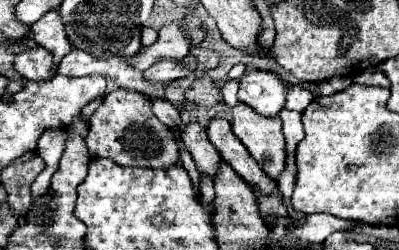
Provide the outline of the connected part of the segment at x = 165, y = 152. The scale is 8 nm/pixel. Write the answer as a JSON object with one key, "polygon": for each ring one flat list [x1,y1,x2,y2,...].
{"polygon":[[133,90,109,92,103,104,89,118,89,136,85,138,93,158,109,158,121,166,143,168,171,168,181,164,179,142,175,132,161,124,151,112,151,102]]}

